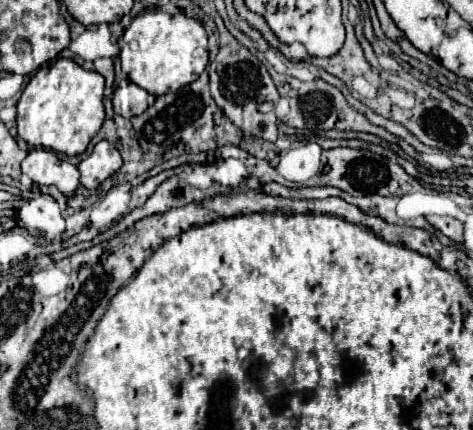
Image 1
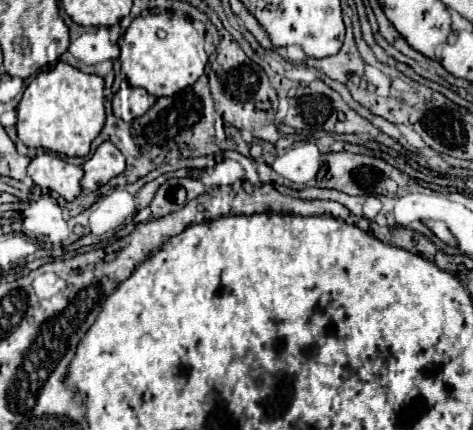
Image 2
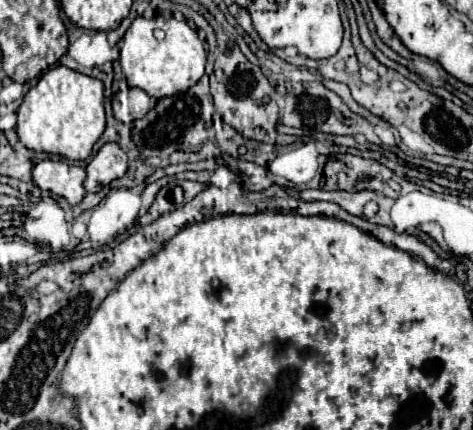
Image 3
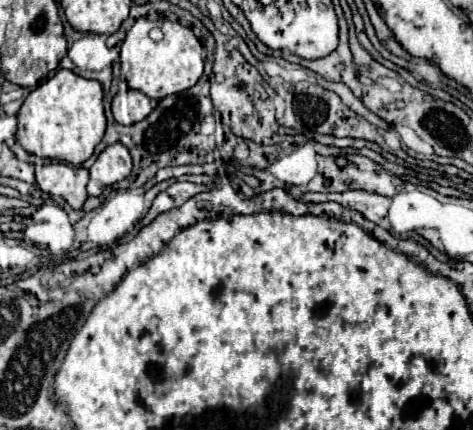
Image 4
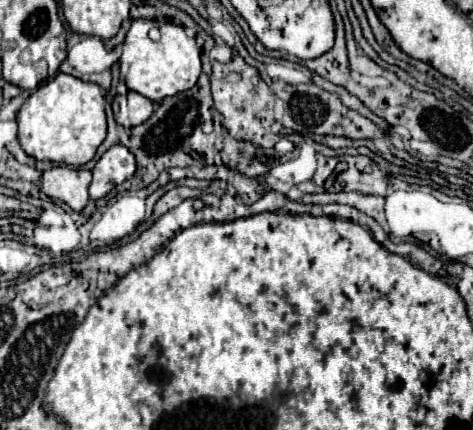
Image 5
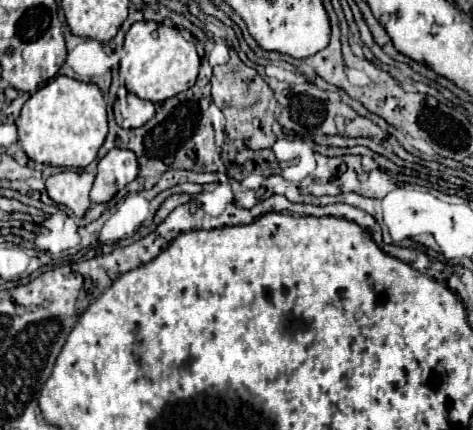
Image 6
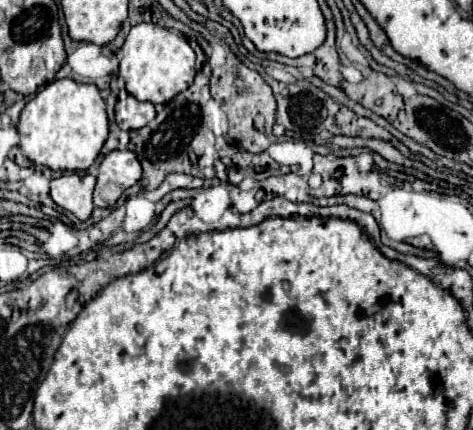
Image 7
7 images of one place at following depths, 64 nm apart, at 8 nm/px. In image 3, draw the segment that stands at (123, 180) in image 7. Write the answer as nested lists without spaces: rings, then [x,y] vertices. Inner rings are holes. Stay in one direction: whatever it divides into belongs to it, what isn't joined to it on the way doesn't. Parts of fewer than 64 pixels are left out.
[[[104,144],[94,160],[86,166],[88,178],[84,188],[88,192],[98,192],[102,186],[108,186],[112,180],[122,178],[128,170],[128,156],[118,144]]]

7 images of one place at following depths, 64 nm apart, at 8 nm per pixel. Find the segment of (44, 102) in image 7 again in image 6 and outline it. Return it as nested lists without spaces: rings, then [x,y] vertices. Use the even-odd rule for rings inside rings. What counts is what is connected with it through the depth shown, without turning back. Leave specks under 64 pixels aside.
[[[58,76],[30,96],[16,126],[20,146],[30,160],[58,168],[86,168],[96,158],[108,134],[106,102],[96,84]]]

